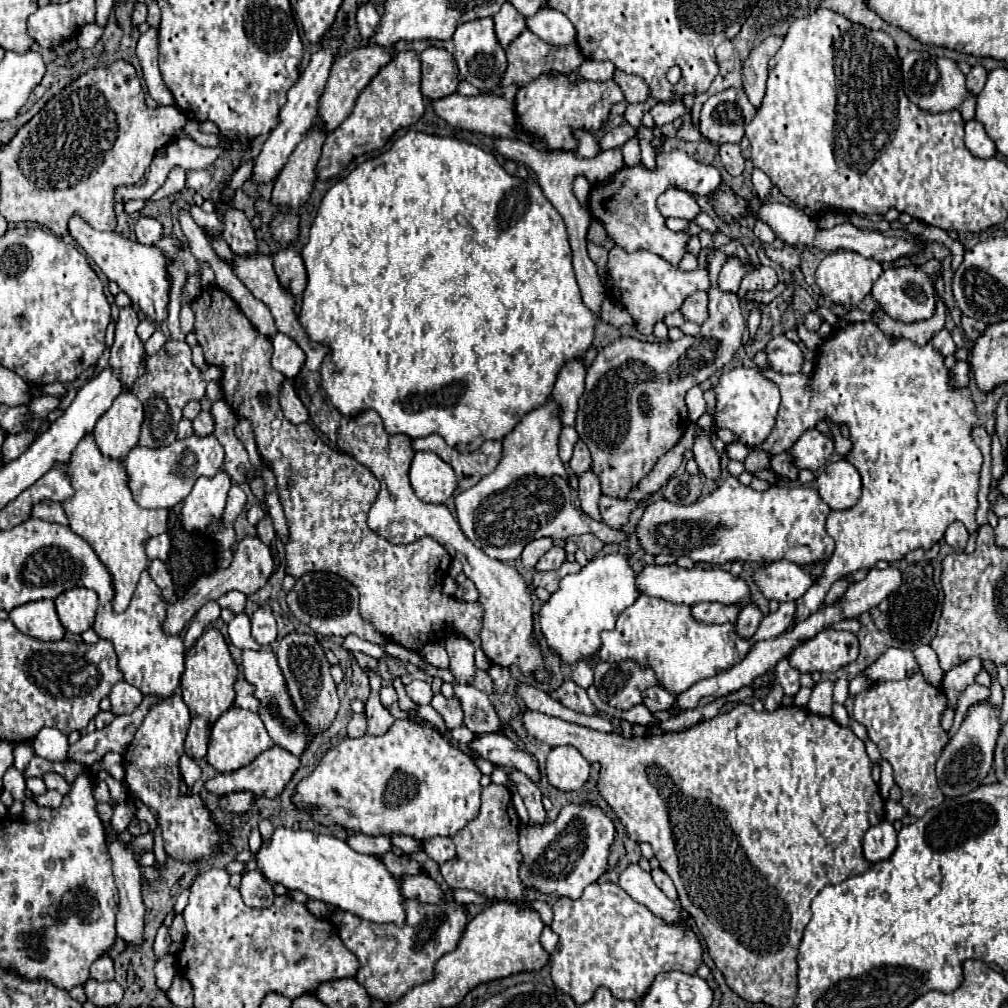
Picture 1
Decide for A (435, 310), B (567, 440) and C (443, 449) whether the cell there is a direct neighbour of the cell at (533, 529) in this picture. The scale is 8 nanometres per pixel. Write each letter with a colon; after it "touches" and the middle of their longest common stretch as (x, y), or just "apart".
A: touches (522, 417)
B: touches (557, 449)
C: touches (487, 473)

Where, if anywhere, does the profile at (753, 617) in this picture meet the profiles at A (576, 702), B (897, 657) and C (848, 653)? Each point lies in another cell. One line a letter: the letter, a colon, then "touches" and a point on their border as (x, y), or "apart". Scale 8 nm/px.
A: apart
B: apart
C: apart

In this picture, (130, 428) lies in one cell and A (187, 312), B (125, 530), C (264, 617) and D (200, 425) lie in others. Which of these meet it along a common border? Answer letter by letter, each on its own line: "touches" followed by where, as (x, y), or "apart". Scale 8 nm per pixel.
A: apart
B: touches (100, 449)
C: apart
D: apart

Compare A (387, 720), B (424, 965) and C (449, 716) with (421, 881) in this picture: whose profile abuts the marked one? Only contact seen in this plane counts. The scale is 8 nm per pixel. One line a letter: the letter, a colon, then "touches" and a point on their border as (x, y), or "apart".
A: apart
B: touches (423, 901)
C: apart

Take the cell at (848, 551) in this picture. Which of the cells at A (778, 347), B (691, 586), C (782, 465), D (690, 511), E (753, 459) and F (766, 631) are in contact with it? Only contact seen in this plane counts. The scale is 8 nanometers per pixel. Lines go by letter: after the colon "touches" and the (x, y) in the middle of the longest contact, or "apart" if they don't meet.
A: touches (783, 373)
B: apart
C: touches (779, 453)
D: touches (830, 537)
E: touches (760, 451)
F: touches (798, 608)

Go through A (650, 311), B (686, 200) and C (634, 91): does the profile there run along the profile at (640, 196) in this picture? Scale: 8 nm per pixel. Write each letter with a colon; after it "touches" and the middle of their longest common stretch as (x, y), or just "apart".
A: touches (648, 251)
B: touches (667, 189)
C: apart

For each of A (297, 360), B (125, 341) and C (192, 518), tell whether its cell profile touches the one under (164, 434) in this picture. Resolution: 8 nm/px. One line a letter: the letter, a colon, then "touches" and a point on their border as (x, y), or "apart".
A: apart
B: touches (140, 374)
C: apart

